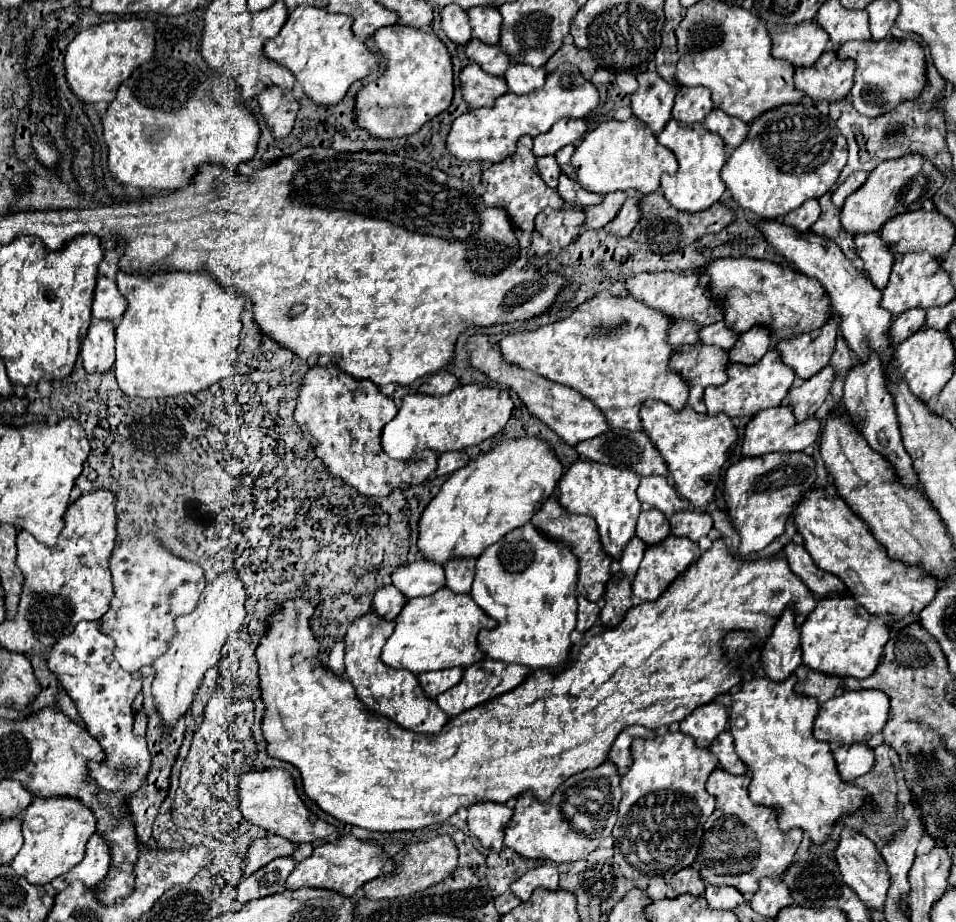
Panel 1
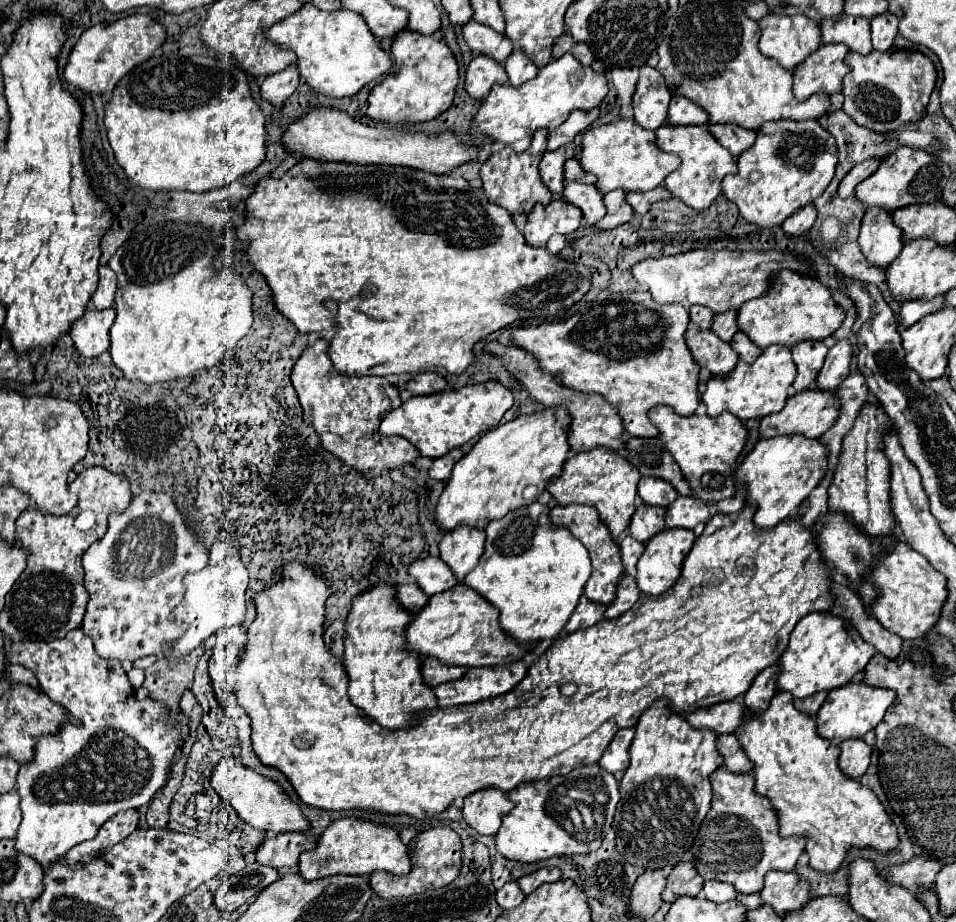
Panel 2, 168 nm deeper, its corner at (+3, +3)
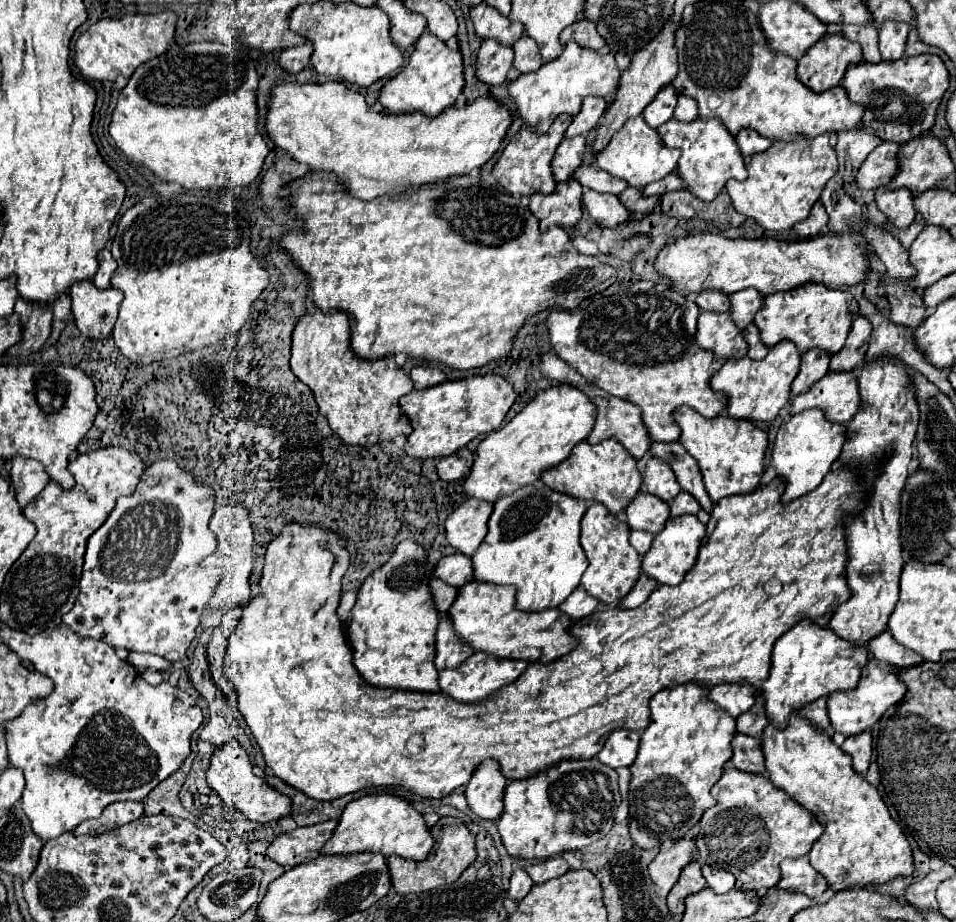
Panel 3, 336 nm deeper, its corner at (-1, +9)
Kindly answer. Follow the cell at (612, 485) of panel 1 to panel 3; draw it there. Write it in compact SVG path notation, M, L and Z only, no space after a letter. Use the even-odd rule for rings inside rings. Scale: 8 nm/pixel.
M605 439L597 445L581 441L561 465L547 469L541 475L541 481L551 489L557 489L559 493L571 495L581 501L587 501L587 497L591 497L593 501L603 503L613 515L617 515L625 511L629 501L633 501L633 497L641 491L643 479L637 469L637 459L631 457L619 441Z

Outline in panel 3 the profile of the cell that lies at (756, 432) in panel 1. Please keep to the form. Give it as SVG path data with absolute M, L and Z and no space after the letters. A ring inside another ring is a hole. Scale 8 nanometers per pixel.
M827 373L821 381L811 385L807 393L797 395L791 401L791 415L805 409L819 409L827 421L847 423L859 409L859 387L853 373Z

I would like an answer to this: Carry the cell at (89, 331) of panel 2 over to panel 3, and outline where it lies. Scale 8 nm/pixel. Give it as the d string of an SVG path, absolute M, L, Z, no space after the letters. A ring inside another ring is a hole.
M81 281L71 287L75 325L89 339L105 339L111 335L117 321L123 293L115 287L97 289L91 281Z

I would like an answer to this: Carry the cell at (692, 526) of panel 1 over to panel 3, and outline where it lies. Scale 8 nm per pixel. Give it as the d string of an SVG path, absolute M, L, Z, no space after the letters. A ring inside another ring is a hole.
M681 491L673 501L671 501L671 517L679 517L679 515L697 515L701 509L701 505L695 501L695 497L691 497L689 493Z

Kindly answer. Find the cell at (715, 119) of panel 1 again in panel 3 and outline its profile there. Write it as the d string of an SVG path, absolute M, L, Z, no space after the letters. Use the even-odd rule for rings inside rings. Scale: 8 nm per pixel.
M741 129L737 135L735 135L735 141L743 153L743 157L751 157L755 153L761 153L765 149L769 149L771 141L761 137L757 131L753 129Z

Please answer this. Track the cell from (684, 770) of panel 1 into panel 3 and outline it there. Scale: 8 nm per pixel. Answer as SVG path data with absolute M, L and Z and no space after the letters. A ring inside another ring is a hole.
M685 683L651 697L651 723L643 731L637 759L629 767L629 835L641 849L653 849L665 845L669 839L681 839L713 807L715 799L709 791L721 777L723 765L731 759L733 719L749 711L753 701L755 687L751 685L717 685L709 691L707 699L705 689Z

